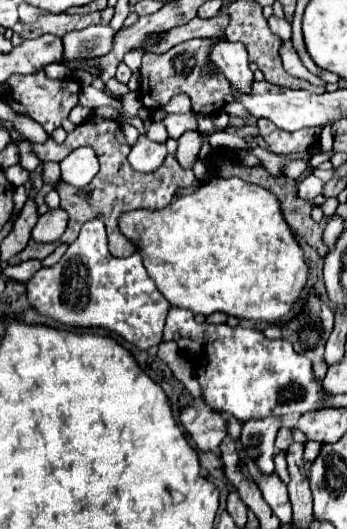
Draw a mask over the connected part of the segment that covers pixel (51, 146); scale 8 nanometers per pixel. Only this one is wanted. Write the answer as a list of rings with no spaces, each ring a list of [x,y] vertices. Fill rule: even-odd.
[[[90,116],[90,120],[86,120],[84,124],[76,126],[76,130],[72,130],[66,138],[64,144],[54,144],[54,140],[48,140],[46,144],[34,144],[34,152],[36,156],[43,162],[54,161],[61,162],[72,150],[80,148],[80,146],[92,146],[96,150],[96,156],[100,160],[100,172],[94,176],[94,180],[84,186],[84,188],[76,188],[70,186],[66,182],[58,184],[58,194],[60,194],[60,208],[68,212],[70,220],[68,220],[68,228],[62,234],[62,238],[58,240],[58,244],[72,244],[78,238],[78,232],[82,228],[82,224],[90,218],[100,218],[106,224],[108,230],[108,244],[110,244],[110,254],[116,258],[126,258],[132,256],[136,252],[134,244],[130,244],[130,240],[126,240],[120,230],[118,230],[118,216],[122,216],[124,212],[136,210],[136,208],[164,208],[172,202],[174,194],[178,192],[178,188],[188,188],[196,182],[194,172],[192,170],[182,170],[178,168],[178,162],[174,160],[174,156],[168,156],[164,160],[164,164],[150,172],[150,174],[142,174],[132,170],[132,166],[128,164],[128,152],[130,152],[130,144],[124,138],[122,126],[116,120],[104,120],[100,116]]]

